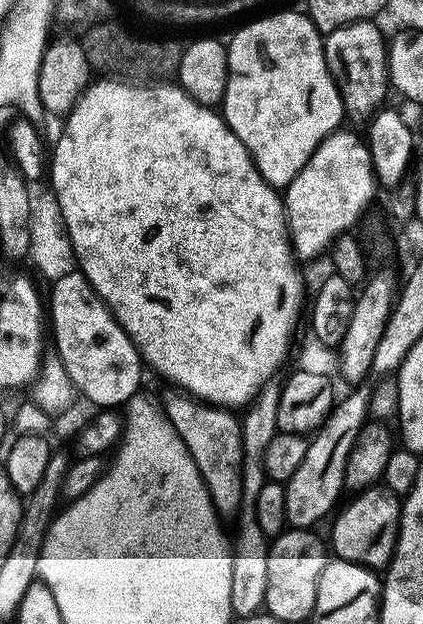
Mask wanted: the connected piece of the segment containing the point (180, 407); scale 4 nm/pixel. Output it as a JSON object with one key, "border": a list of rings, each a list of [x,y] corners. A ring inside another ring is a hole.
{"border":[[[186,392],[174,393],[169,395],[167,399],[162,399],[161,409],[173,424],[173,428],[177,428],[177,436],[181,436],[185,448],[189,448],[189,456],[193,456],[216,510],[223,516],[234,515],[238,511],[242,500],[242,421],[238,417],[235,419],[231,415],[234,413],[230,409],[200,400]]]}

